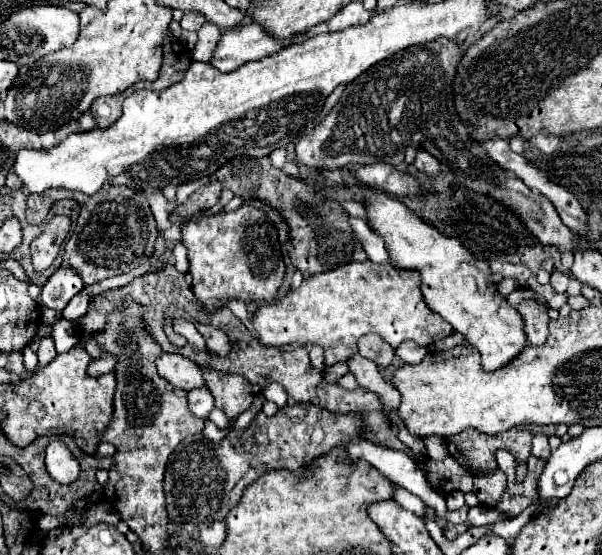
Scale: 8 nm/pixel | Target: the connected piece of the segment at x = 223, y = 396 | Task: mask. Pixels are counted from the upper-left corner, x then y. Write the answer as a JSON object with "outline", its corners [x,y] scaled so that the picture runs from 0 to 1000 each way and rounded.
{"outline":[[[336,663],[336,670],[339,670],[339,688],[355,714],[359,732],[375,742],[379,757],[415,735],[422,710],[419,710],[419,692],[409,681],[372,674],[352,663]]]}

